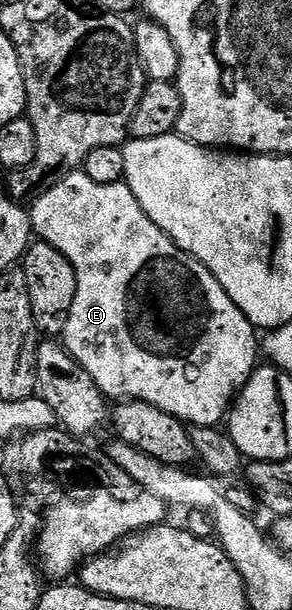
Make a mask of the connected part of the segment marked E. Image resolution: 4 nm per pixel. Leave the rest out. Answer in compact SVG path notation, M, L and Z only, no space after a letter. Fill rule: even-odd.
M82 170L69 172L57 180L50 190L46 190L31 201L30 215L33 233L43 243L62 253L70 262L70 266L74 266L74 274L78 278L78 290L74 294L74 306L70 306L70 318L66 322L62 343L64 349L72 355L72 359L78 361L80 368L86 370L90 378L94 378L94 382L105 397L112 402L148 404L151 408L157 408L159 412L173 416L181 424L192 428L216 428L227 417L240 389L258 367L256 361L258 330L248 321L246 314L238 310L238 306L230 298L230 294L226 294L218 278L214 278L214 274L210 274L210 270L206 270L202 262L198 262L188 252L177 248L176 243L157 224L150 222L138 198L134 198L134 194L128 189L127 183L99 184Z

